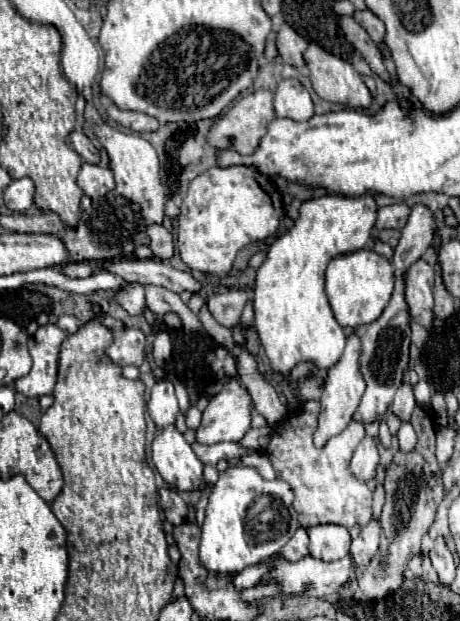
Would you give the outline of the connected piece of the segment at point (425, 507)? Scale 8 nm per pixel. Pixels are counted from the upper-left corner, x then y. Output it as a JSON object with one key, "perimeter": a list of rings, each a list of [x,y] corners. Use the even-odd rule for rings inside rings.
{"perimeter":[[[415,408],[411,424],[419,436],[419,442],[413,452],[397,452],[387,476],[385,476],[385,506],[379,518],[381,524],[381,542],[379,554],[371,558],[371,564],[363,570],[357,592],[353,600],[357,602],[377,602],[383,600],[387,594],[399,590],[403,584],[405,568],[409,560],[421,552],[421,538],[427,534],[429,526],[435,520],[435,512],[439,502],[443,500],[443,480],[441,468],[435,458],[435,426],[431,416],[423,408]]]}

